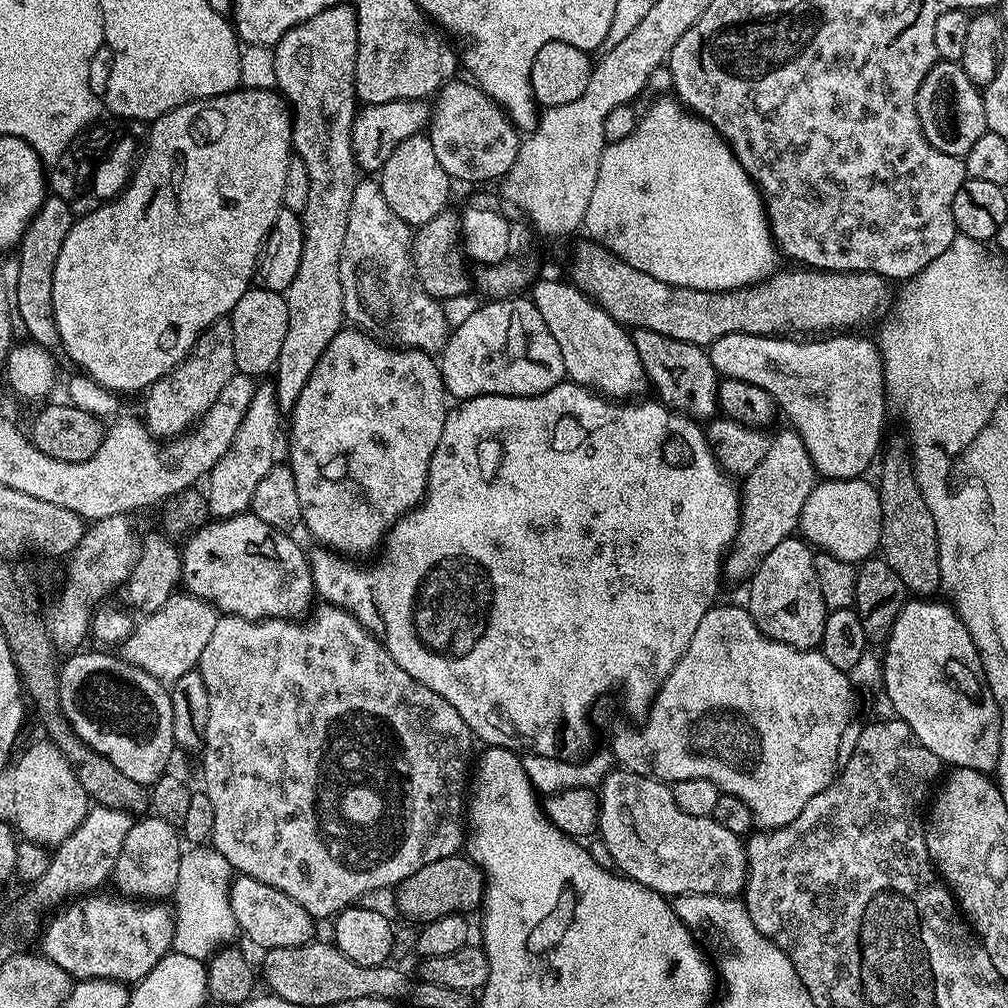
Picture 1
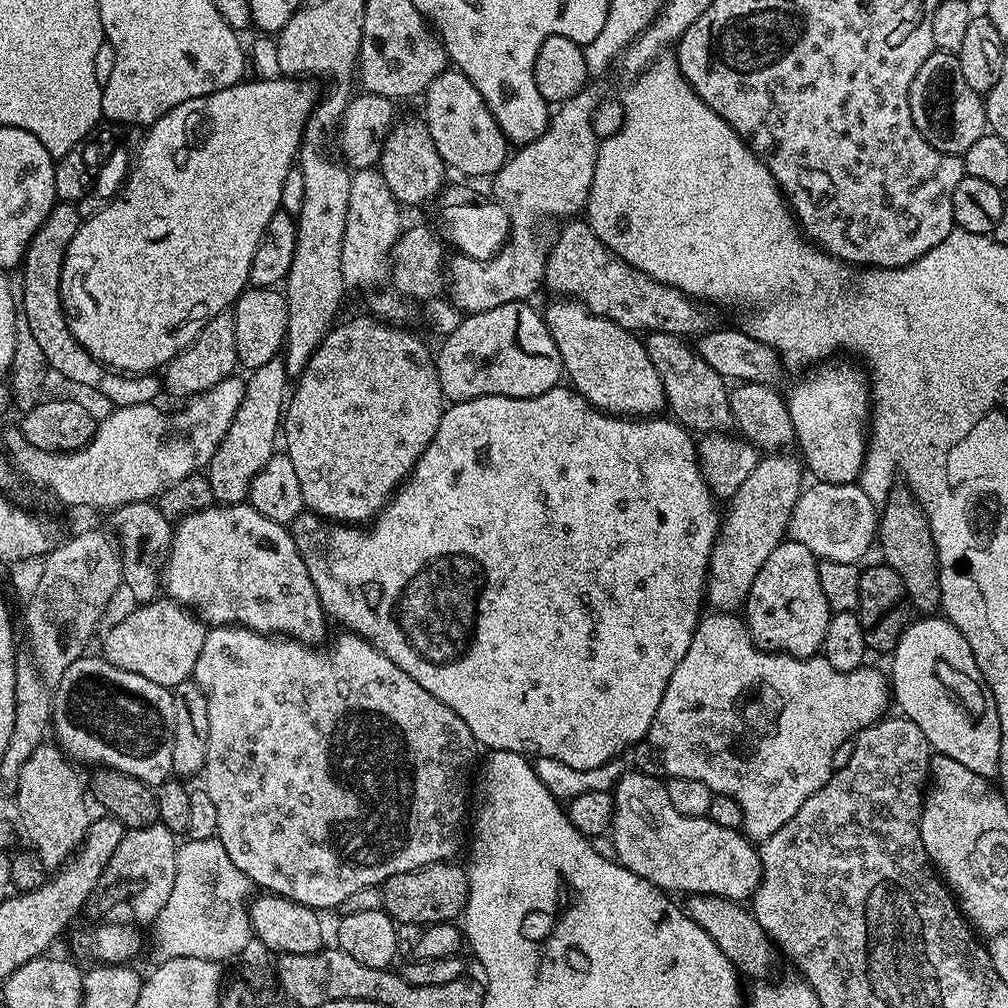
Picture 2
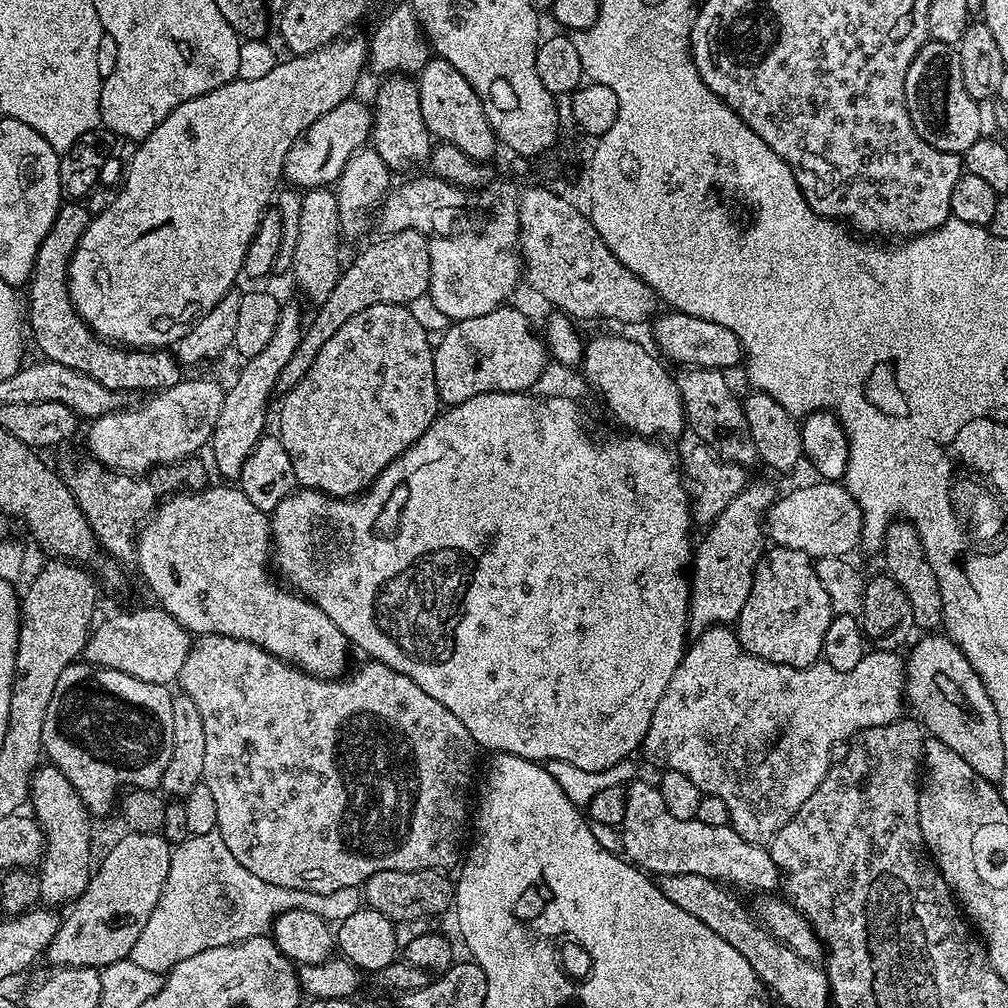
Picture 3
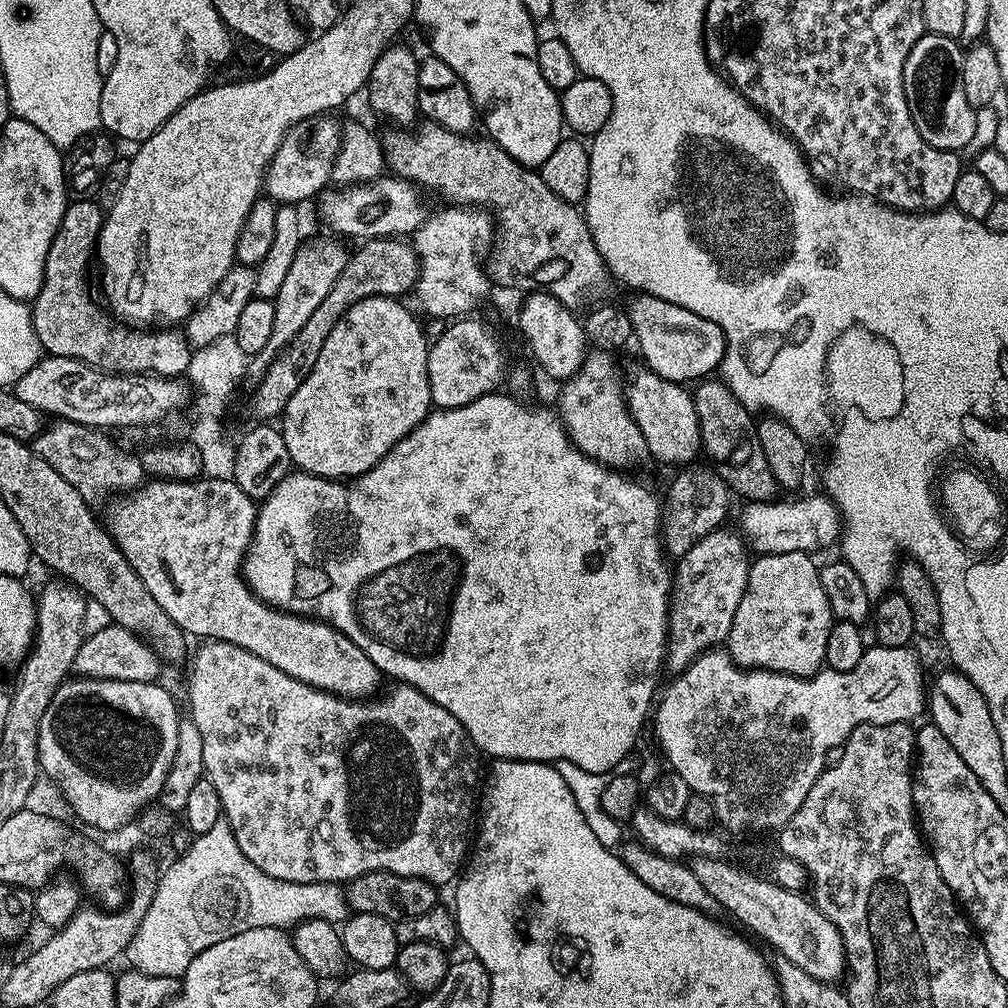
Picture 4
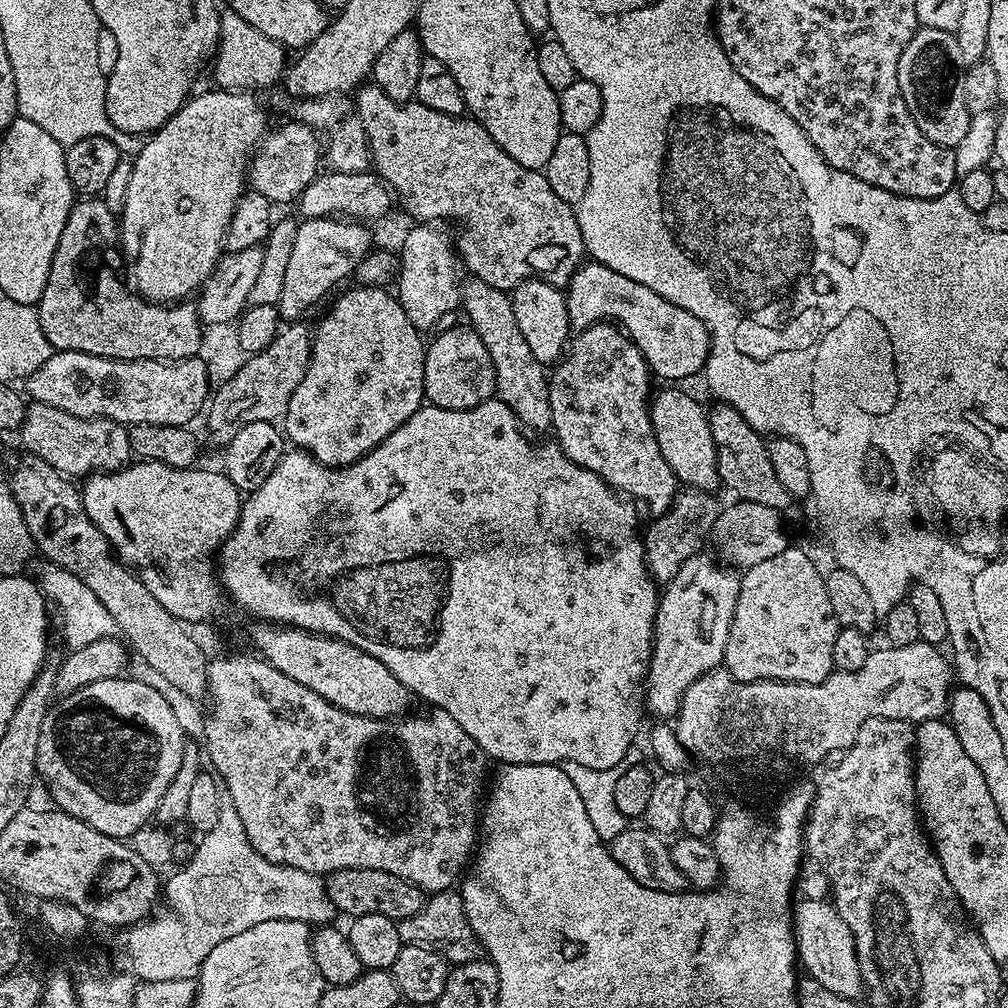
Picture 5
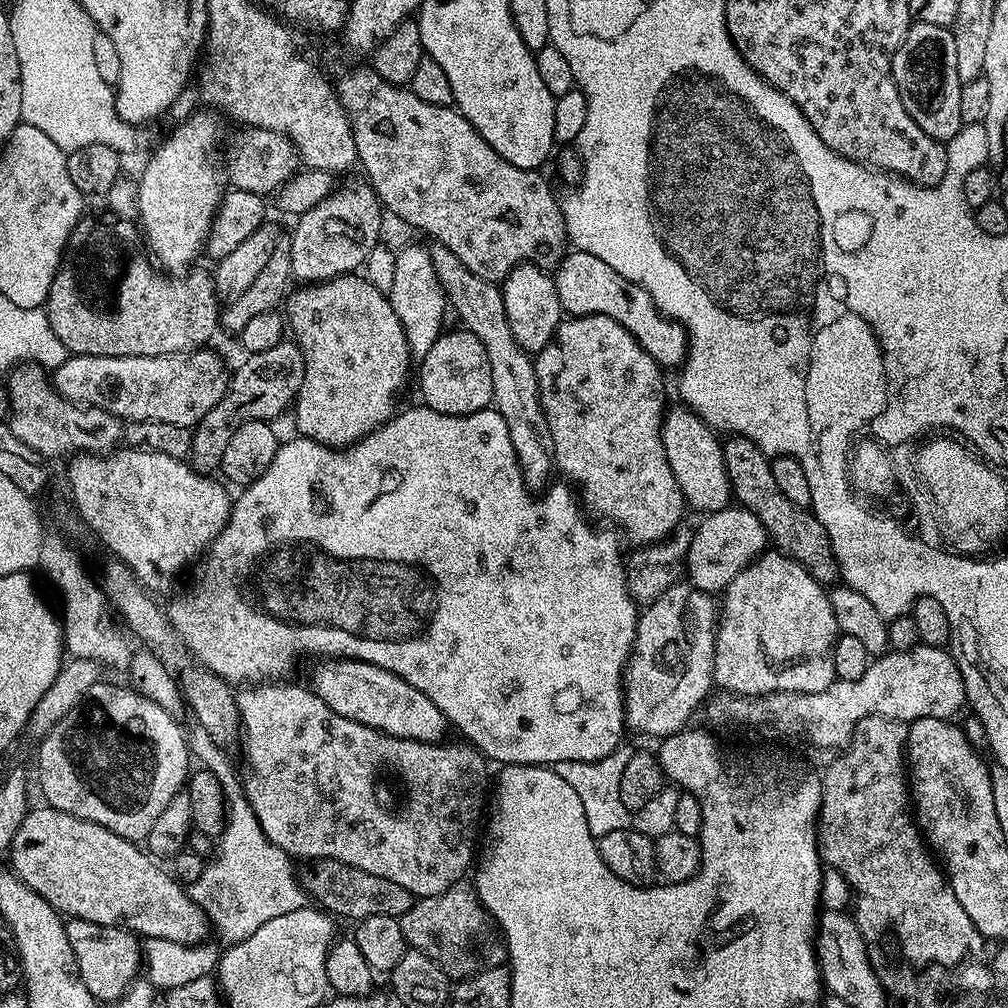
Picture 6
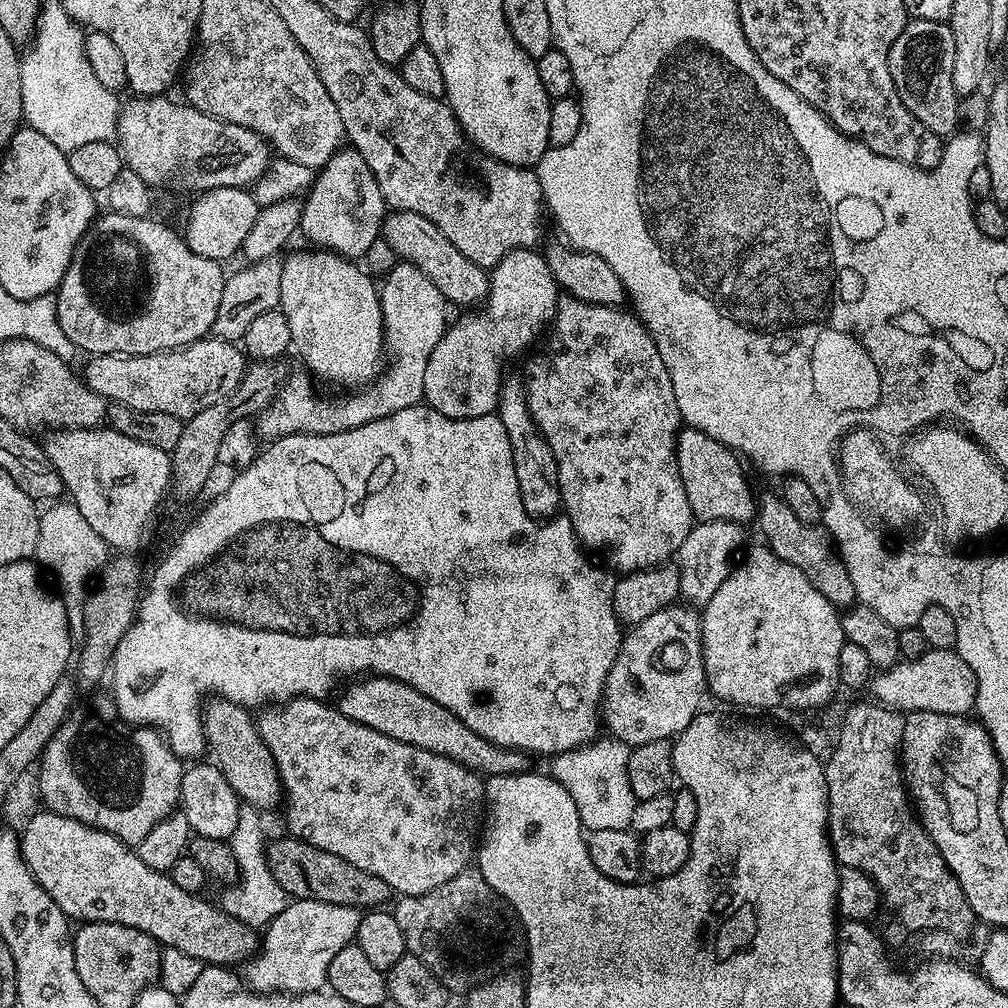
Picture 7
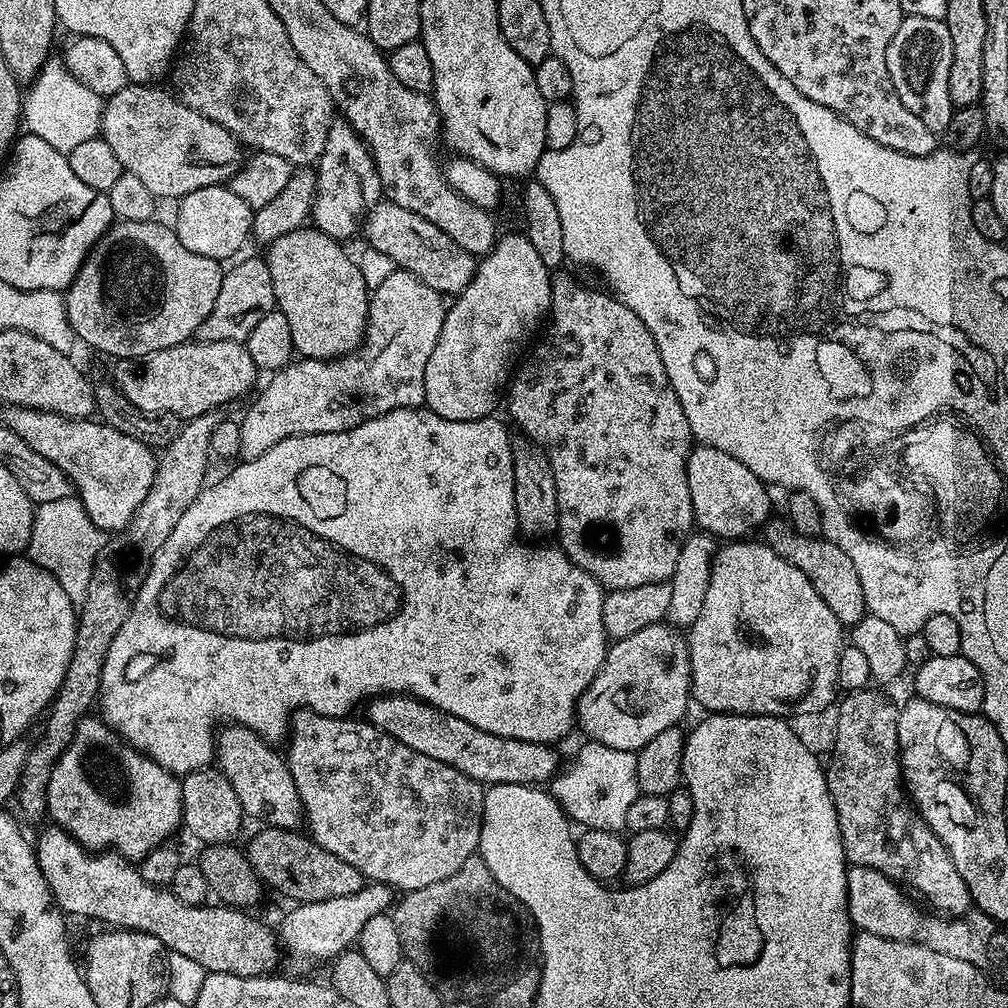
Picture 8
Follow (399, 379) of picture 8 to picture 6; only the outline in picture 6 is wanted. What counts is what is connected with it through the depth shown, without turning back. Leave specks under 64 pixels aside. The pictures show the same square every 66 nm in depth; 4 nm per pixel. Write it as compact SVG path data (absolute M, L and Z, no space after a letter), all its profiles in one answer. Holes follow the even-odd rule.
M408 244L397 254L392 264L392 285L386 288L386 295L394 306L394 314L398 314L398 322L402 322L408 349L413 357L423 358L442 335L440 323L444 320L446 309L444 288L436 277L432 254L427 247Z

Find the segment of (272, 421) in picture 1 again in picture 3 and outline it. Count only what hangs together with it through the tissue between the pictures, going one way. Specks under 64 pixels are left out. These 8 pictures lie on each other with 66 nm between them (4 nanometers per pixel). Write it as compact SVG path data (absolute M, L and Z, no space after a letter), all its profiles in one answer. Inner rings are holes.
M285 303L280 310L280 321L278 322L278 326L274 328L274 335L270 338L270 342L267 344L264 349L261 350L259 354L254 354L254 358L250 358L249 360L244 360L241 363L240 373L236 376L236 381L232 384L232 389L229 387L224 394L224 401L222 402L222 410L218 414L218 418L216 419L216 425L212 428L212 439L210 441L210 449L212 448L212 460L211 463L214 465L216 463L216 468L221 472L222 475L225 476L225 481L232 482L237 479L240 475L240 471L242 470L244 463L246 462L246 458L250 458L250 454L254 450L254 446L257 442L259 442L260 437L265 435L266 428L264 428L264 423L268 420L268 403L272 400L272 391L275 393L277 391L278 385L280 383L280 375L282 374L282 370L286 366L286 362L290 362L290 358L294 354L294 350L298 350L298 342L300 341L302 335L302 323L300 324L300 308L296 304L287 304Z

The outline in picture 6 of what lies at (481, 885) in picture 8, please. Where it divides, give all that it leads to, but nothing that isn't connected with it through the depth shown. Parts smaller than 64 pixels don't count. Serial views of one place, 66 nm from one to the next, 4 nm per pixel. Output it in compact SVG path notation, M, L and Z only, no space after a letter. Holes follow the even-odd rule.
M453 886L442 894L417 899L406 914L399 917L409 949L436 960L449 981L465 980L476 972L498 968L505 963L506 949L493 919L480 904L471 887Z

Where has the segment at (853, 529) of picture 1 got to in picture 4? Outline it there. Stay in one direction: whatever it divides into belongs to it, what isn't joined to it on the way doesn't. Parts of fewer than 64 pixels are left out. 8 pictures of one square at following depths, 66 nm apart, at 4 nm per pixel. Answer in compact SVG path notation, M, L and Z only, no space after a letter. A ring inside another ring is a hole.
M827 495L808 496L805 500L754 500L743 505L740 512L740 525L738 531L744 537L744 543L753 553L761 556L770 554L790 554L791 552L815 553L815 548L820 548L823 544L835 545L840 539L841 518L840 511L832 503Z

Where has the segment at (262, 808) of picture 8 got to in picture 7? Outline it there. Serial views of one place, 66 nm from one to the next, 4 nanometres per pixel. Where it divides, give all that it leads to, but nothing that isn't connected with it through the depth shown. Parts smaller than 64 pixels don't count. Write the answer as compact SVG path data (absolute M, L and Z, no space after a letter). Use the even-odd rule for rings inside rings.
M212 698L203 705L204 742L207 751L212 752L211 759L222 770L226 782L249 808L265 810L279 809L282 804L284 788L280 785L280 775L274 758L260 736L260 729L254 723L254 716L241 704L230 702L226 698Z

